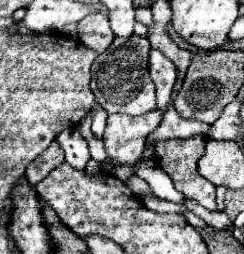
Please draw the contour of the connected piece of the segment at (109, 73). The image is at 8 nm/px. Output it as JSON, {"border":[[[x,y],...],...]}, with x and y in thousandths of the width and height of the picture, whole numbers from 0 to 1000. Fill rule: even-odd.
{"border":[[[471,146],[455,193],[389,232],[373,287],[373,350],[398,406],[439,445],[586,453],[635,429],[635,327],[611,303],[611,201],[619,169],[602,146]]]}

